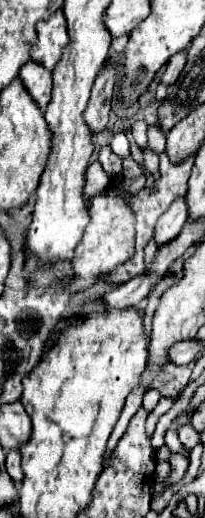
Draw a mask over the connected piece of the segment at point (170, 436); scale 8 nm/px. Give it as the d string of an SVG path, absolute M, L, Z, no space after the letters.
M171 424L164 436L165 444L169 447L169 449L172 452L180 453L186 456L186 454L188 454L189 451L186 448L184 448L184 446L179 441L177 434L178 427L178 424Z

